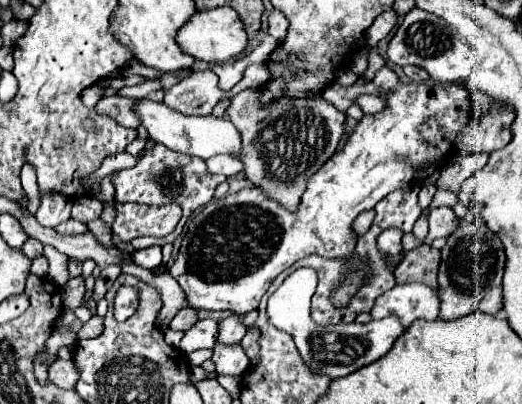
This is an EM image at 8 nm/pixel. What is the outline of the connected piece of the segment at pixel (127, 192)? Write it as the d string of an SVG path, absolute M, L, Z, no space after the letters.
M156 144L154 148L146 150L144 156L138 160L138 164L134 168L112 172L110 178L112 178L114 190L116 190L114 200L118 204L136 202L136 204L146 204L146 206L162 206L162 204L178 204L178 206L182 206L182 217L174 232L162 238L135 238L130 242L134 246L134 250L140 250L140 248L146 248L146 246L152 246L152 244L163 246L167 243L173 243L174 238L181 235L190 214L194 210L198 210L200 206L208 204L212 200L212 196L214 196L214 188L220 182L226 180L224 174L210 174L202 158L178 154L178 152L174 152L174 150L170 150L170 148L162 146L162 144Z

